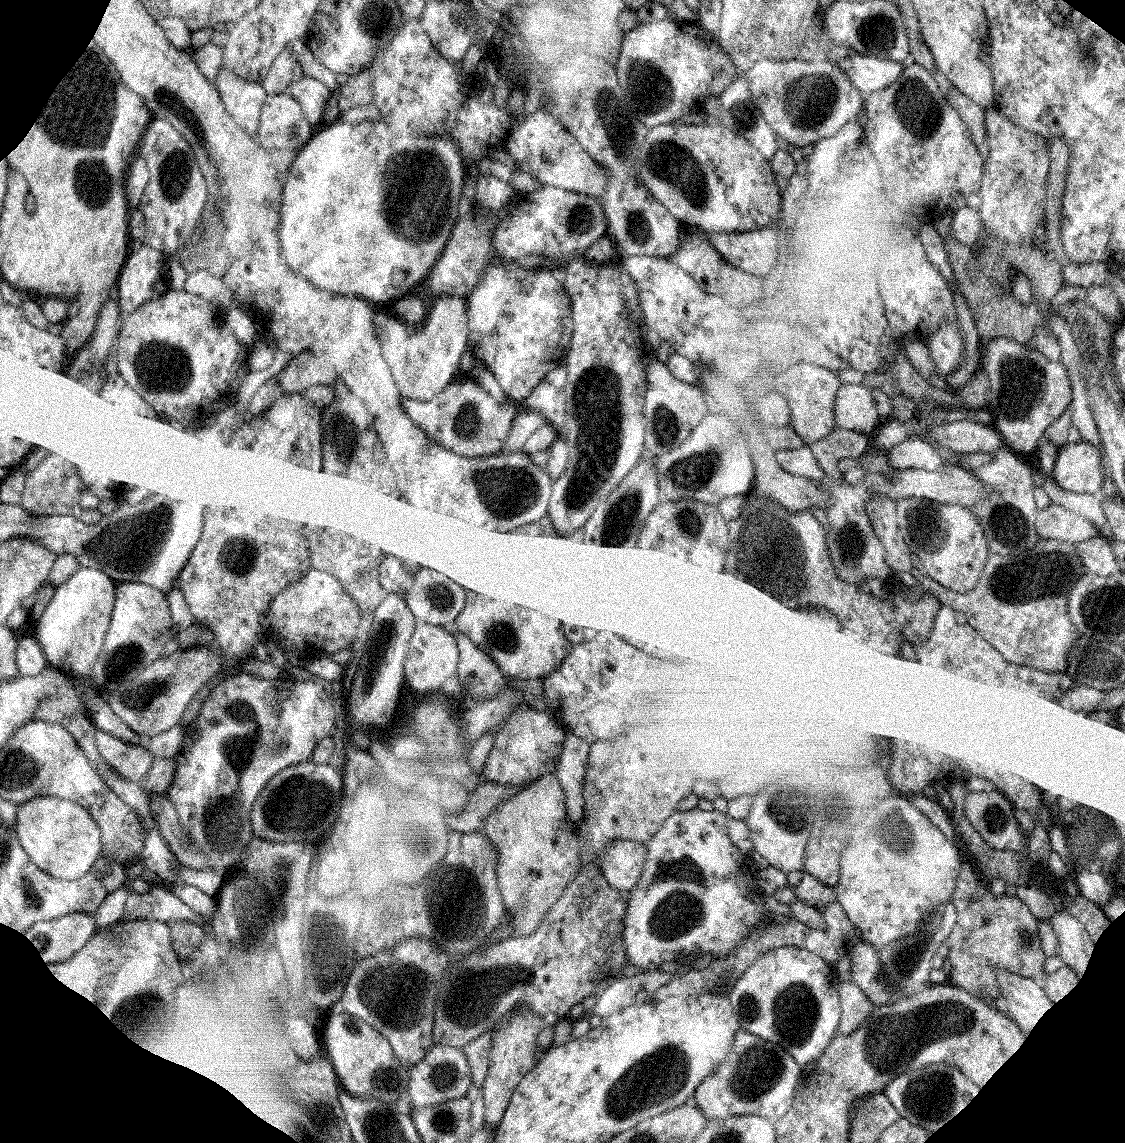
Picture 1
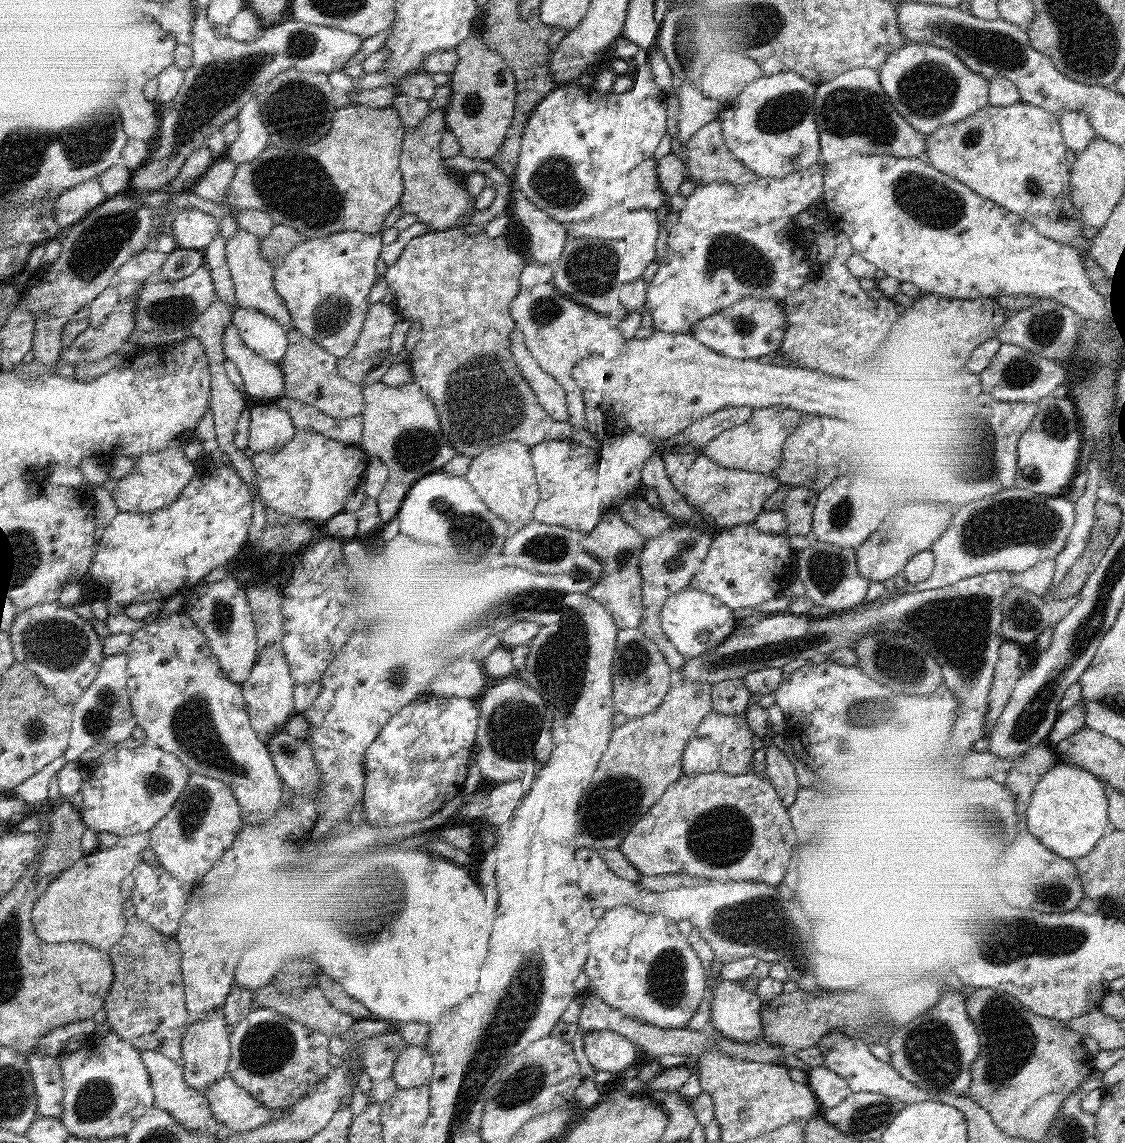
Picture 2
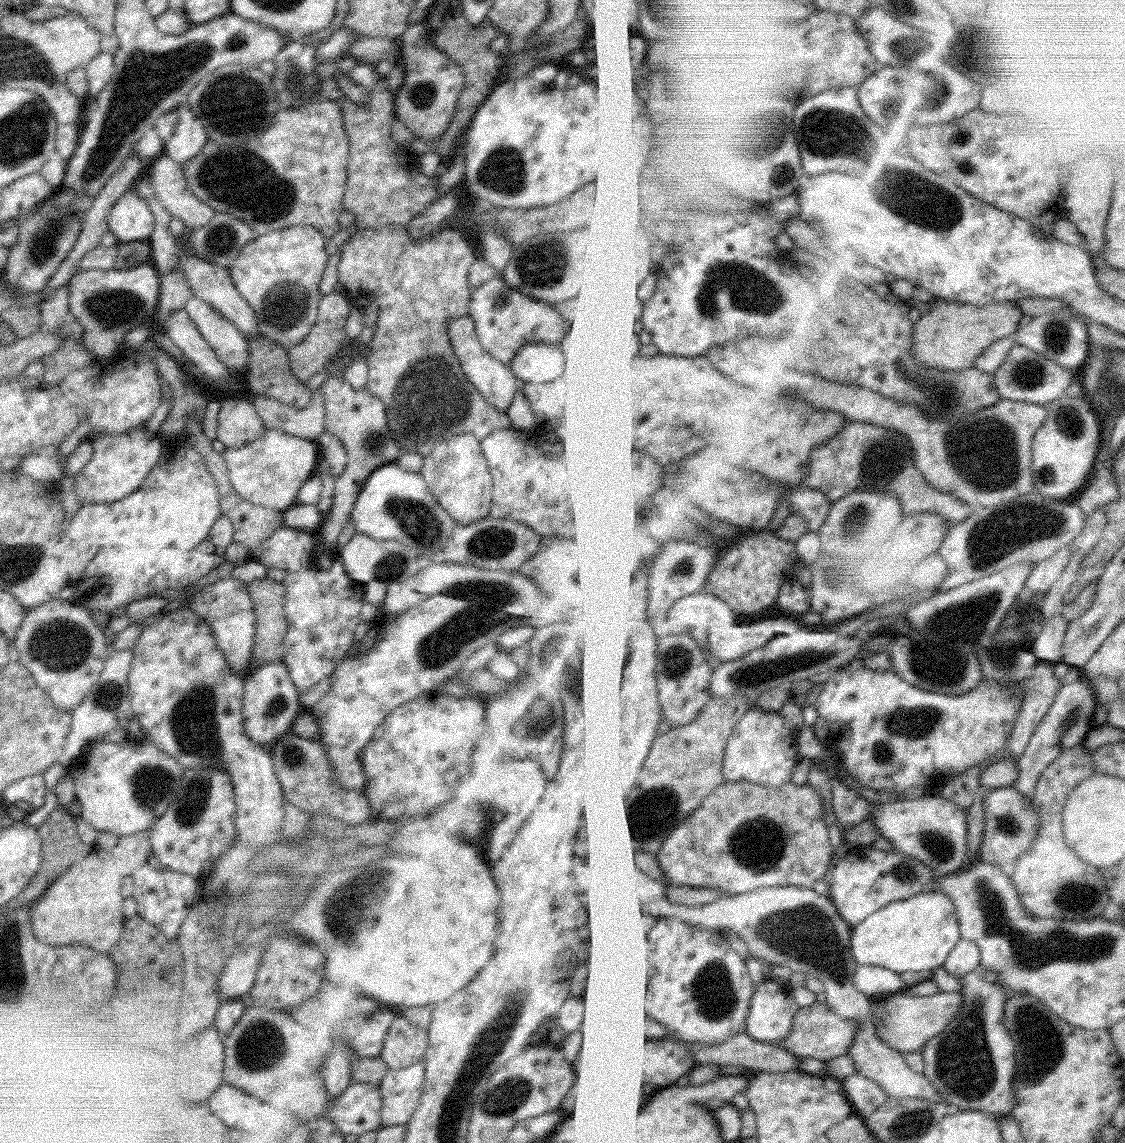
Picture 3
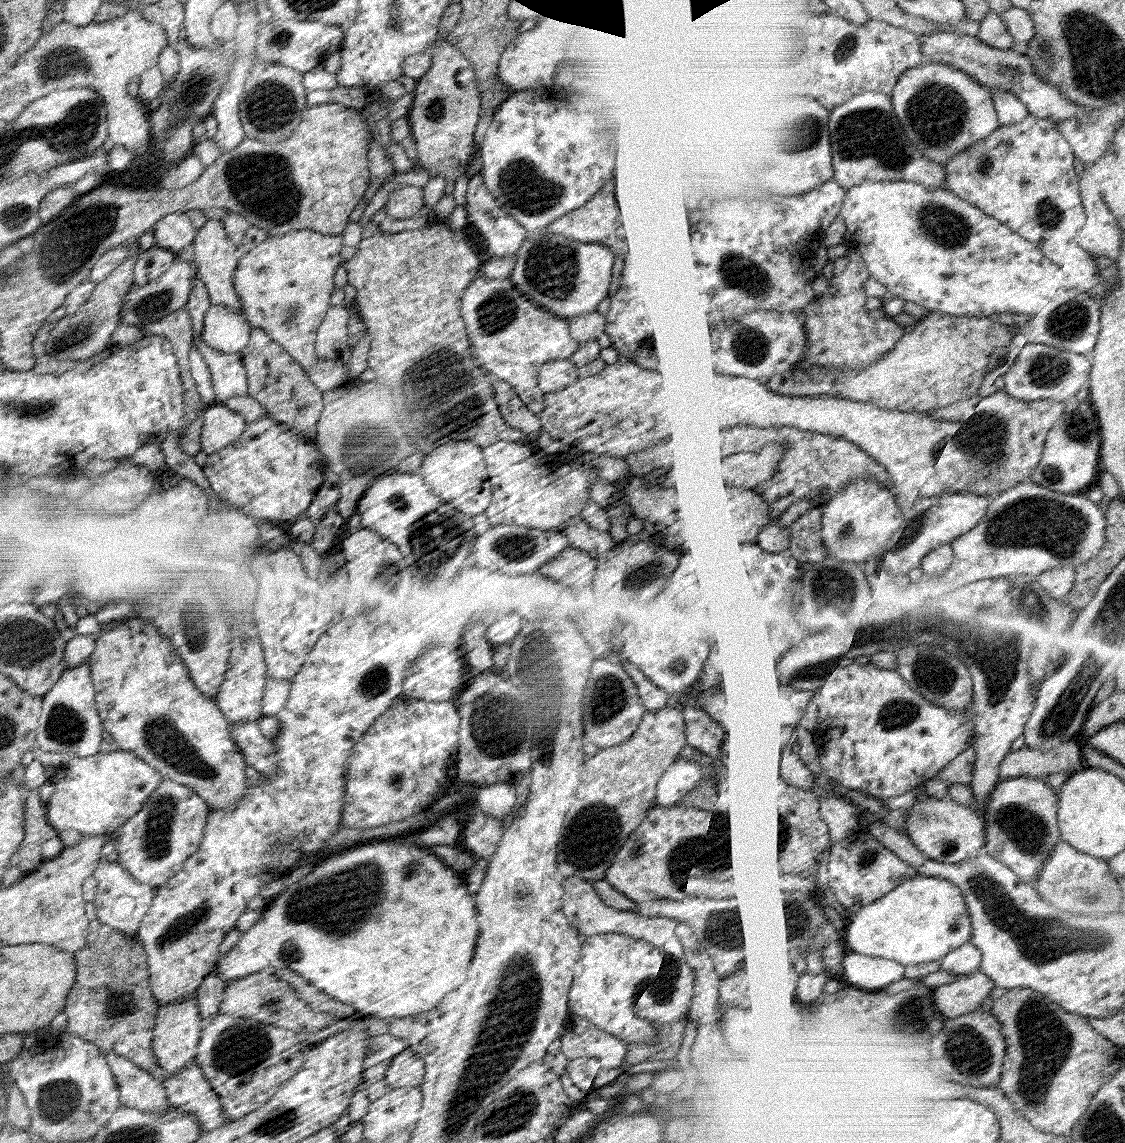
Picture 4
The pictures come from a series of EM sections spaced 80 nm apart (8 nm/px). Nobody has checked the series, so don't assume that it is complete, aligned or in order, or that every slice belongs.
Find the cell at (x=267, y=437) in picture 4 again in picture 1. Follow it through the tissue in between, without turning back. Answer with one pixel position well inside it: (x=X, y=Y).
(x=808, y=390)

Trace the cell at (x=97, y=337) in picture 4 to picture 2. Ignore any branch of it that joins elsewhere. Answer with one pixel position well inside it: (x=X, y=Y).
(x=96, y=343)

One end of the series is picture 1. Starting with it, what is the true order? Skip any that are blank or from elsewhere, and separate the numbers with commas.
1, 3, 2, 4

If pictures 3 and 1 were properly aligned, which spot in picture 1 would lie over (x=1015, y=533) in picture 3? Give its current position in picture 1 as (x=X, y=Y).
(x=319, y=967)

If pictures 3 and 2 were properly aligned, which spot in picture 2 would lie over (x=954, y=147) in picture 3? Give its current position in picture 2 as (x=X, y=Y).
(x=960, y=145)

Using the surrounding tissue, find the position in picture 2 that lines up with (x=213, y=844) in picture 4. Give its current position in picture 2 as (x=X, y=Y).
(x=242, y=841)

